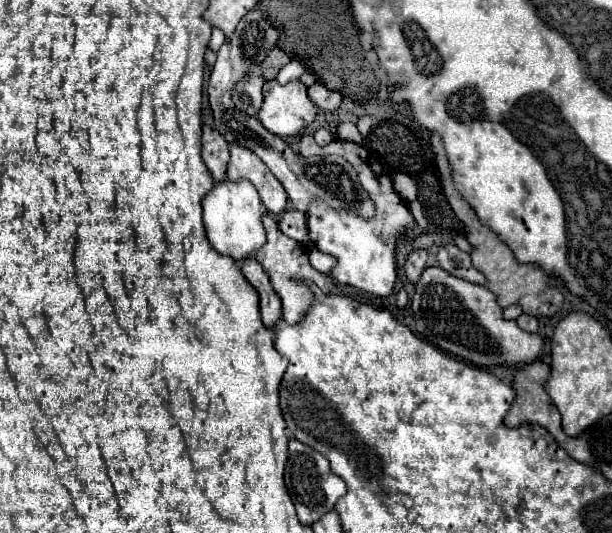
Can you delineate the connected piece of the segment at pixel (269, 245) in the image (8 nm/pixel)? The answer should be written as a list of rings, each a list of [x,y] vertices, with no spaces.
[[[271,215],[263,217],[263,227],[267,231],[267,243],[265,243],[263,249],[257,251],[255,259],[263,265],[263,269],[267,271],[267,275],[269,275],[269,279],[273,283],[273,289],[281,297],[283,319],[287,323],[295,325],[295,323],[301,321],[301,317],[305,315],[305,311],[309,311],[309,307],[313,303],[313,291],[309,289],[307,281],[319,285],[325,293],[331,293],[333,279],[329,275],[323,275],[323,273],[319,273],[317,269],[311,267],[311,263],[309,263],[309,251],[305,249],[305,245],[301,245],[299,241],[293,241],[293,239],[285,237],[285,233],[281,233],[277,221]]]

